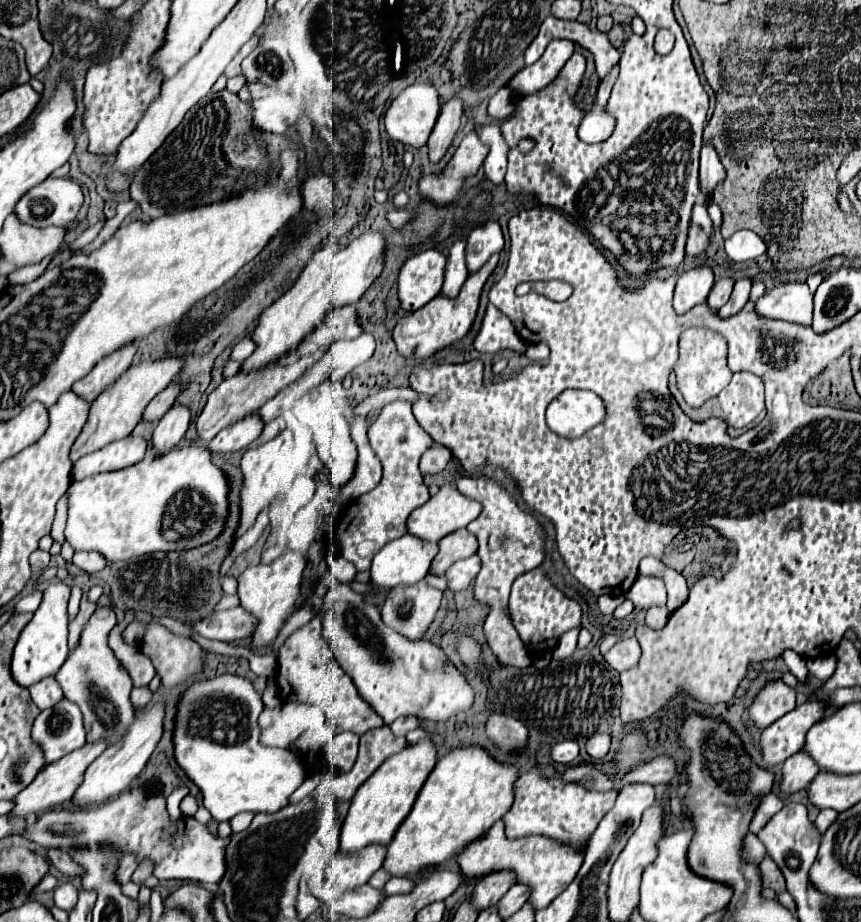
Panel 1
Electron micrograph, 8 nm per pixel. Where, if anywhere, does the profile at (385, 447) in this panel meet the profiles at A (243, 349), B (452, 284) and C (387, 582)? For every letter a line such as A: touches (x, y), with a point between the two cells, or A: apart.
A: apart
B: apart
C: touches (384, 546)

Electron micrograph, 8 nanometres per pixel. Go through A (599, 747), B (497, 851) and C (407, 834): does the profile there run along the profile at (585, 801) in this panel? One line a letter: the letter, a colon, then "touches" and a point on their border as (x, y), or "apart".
A: apart
B: touches (538, 834)
C: touches (513, 799)

